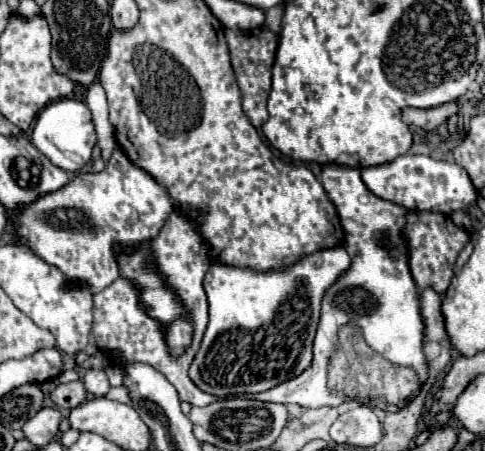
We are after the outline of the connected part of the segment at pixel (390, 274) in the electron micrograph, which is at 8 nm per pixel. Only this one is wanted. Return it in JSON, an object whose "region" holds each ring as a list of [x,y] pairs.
{"region":[[[327,164],[323,166],[321,184],[329,200],[337,208],[345,232],[345,248],[359,252],[353,252],[351,266],[337,278],[337,282],[323,296],[321,320],[313,342],[311,366],[303,374],[287,382],[281,382],[271,390],[265,390],[269,402],[305,406],[305,404],[321,404],[321,400],[327,400],[327,404],[333,406],[333,394],[327,388],[327,366],[339,346],[339,328],[349,322],[361,326],[367,344],[383,358],[387,358],[397,366],[413,368],[415,374],[425,374],[427,378],[419,296],[409,272],[407,242],[403,238],[403,224],[407,210],[375,196],[363,184],[357,168]]]}

